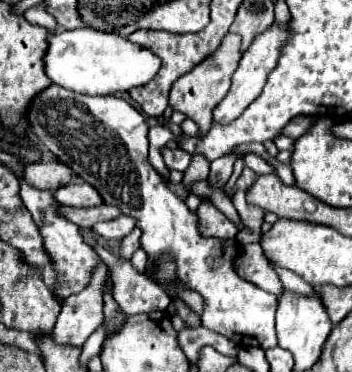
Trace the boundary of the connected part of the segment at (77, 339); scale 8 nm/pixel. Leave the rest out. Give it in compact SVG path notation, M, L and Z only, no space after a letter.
M98 266L90 280L90 286L62 302L62 312L54 326L52 338L58 344L70 344L82 348L88 336L102 324L102 284L106 278L106 266Z

